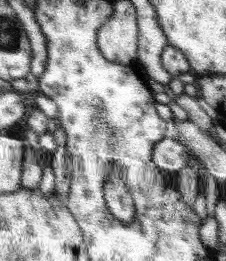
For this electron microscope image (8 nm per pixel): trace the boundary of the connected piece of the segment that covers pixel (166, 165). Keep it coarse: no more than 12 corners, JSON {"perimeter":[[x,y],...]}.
{"perimeter":[[164,137],[154,145],[151,159],[170,175],[187,166],[189,151]]}

